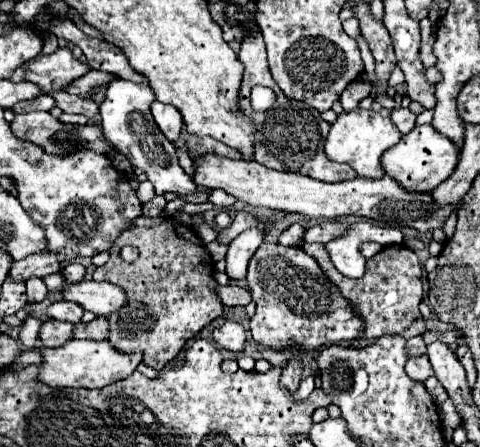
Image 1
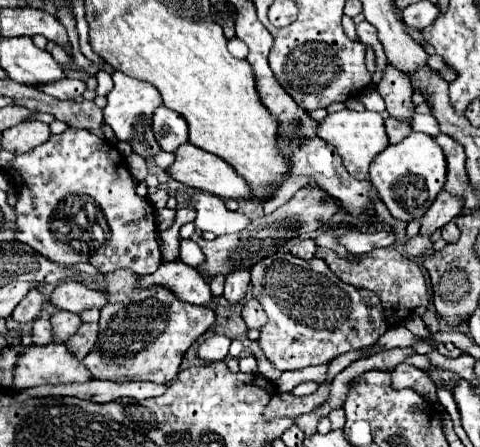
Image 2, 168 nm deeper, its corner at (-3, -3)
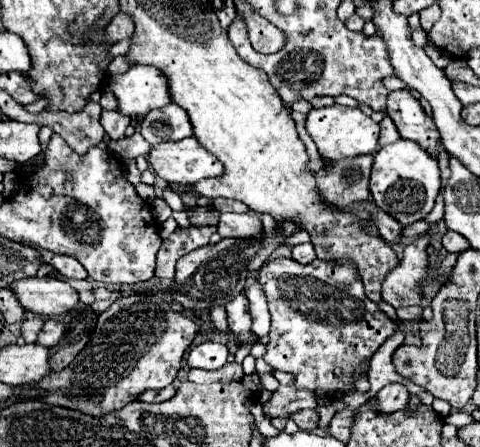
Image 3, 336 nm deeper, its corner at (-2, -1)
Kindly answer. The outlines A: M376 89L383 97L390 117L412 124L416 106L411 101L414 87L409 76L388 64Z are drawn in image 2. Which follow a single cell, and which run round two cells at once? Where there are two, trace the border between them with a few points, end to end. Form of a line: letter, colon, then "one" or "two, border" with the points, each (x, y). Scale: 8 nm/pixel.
A: one

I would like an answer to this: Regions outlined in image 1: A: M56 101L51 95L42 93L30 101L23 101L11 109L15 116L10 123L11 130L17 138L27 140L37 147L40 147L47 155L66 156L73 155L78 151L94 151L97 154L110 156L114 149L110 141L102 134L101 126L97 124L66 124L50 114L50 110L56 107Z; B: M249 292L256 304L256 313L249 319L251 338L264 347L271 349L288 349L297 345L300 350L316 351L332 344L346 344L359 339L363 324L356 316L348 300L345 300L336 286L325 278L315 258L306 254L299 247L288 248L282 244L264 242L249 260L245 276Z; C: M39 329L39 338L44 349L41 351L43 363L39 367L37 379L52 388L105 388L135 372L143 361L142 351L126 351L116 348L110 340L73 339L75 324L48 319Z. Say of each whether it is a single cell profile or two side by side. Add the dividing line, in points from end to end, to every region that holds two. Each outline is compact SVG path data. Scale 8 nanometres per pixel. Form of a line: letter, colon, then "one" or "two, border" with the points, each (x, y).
A: two, border (49, 111), (32, 110), (15, 114)
B: one
C: two, border (73, 339), (58, 346), (44, 347)

